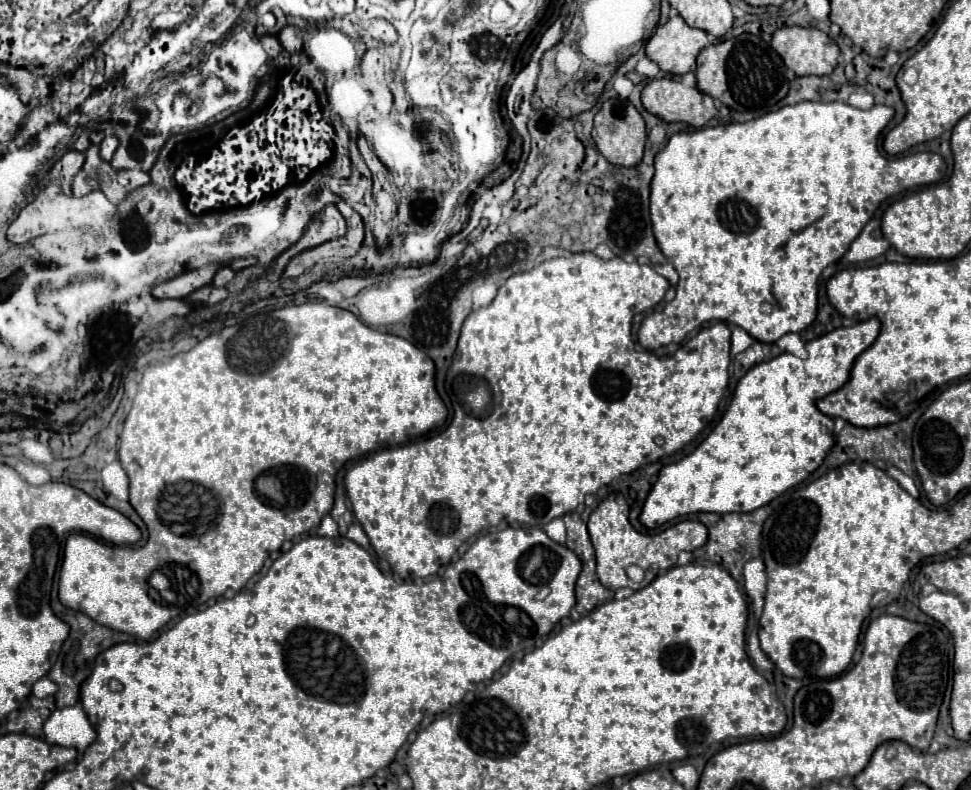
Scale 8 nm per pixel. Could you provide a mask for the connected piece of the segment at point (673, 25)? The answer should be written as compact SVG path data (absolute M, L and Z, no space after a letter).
M673 16L655 30L645 52L663 72L683 76L695 70L697 54L707 46L709 36L703 30L687 26L681 16Z

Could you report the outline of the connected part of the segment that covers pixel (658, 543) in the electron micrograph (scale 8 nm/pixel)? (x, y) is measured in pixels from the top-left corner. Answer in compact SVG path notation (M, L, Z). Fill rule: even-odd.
M613 492L591 512L589 522L587 522L587 530L589 530L591 542L593 542L595 554L597 554L597 578L605 588L617 590L617 588L629 586L633 590L641 590L643 586L647 586L649 582L655 580L659 570L669 570L669 568L677 566L679 552L697 550L707 542L705 524L693 522L693 520L683 520L659 534L641 534L629 524L629 511L630 508L625 498L619 492ZM631 564L637 564L639 568L643 568L643 572L645 572L643 582L635 584L629 580L625 568Z

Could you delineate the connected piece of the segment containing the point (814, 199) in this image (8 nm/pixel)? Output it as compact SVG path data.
M799 102L795 106L785 106L777 112L769 112L751 122L673 134L667 146L655 156L655 176L651 182L651 222L661 252L675 266L681 280L677 284L675 300L667 302L661 311L653 311L651 316L647 316L641 322L637 338L642 348L657 350L671 343L681 344L691 334L691 330L699 328L699 324L707 320L725 320L737 324L759 342L777 342L787 332L805 330L817 316L817 280L821 272L829 264L837 262L849 250L851 242L859 236L859 232L869 222L869 218L879 208L879 204L885 198L895 196L903 190L937 184L945 178L947 172L945 160L935 152L916 152L894 157L879 152L877 148L879 134L889 124L893 114L895 110L889 106L873 106L869 110L857 110L845 102Z

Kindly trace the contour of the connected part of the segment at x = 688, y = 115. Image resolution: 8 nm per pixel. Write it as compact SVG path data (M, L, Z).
M669 78L651 80L641 92L641 102L645 110L659 120L685 122L693 128L705 126L717 114L713 98Z

